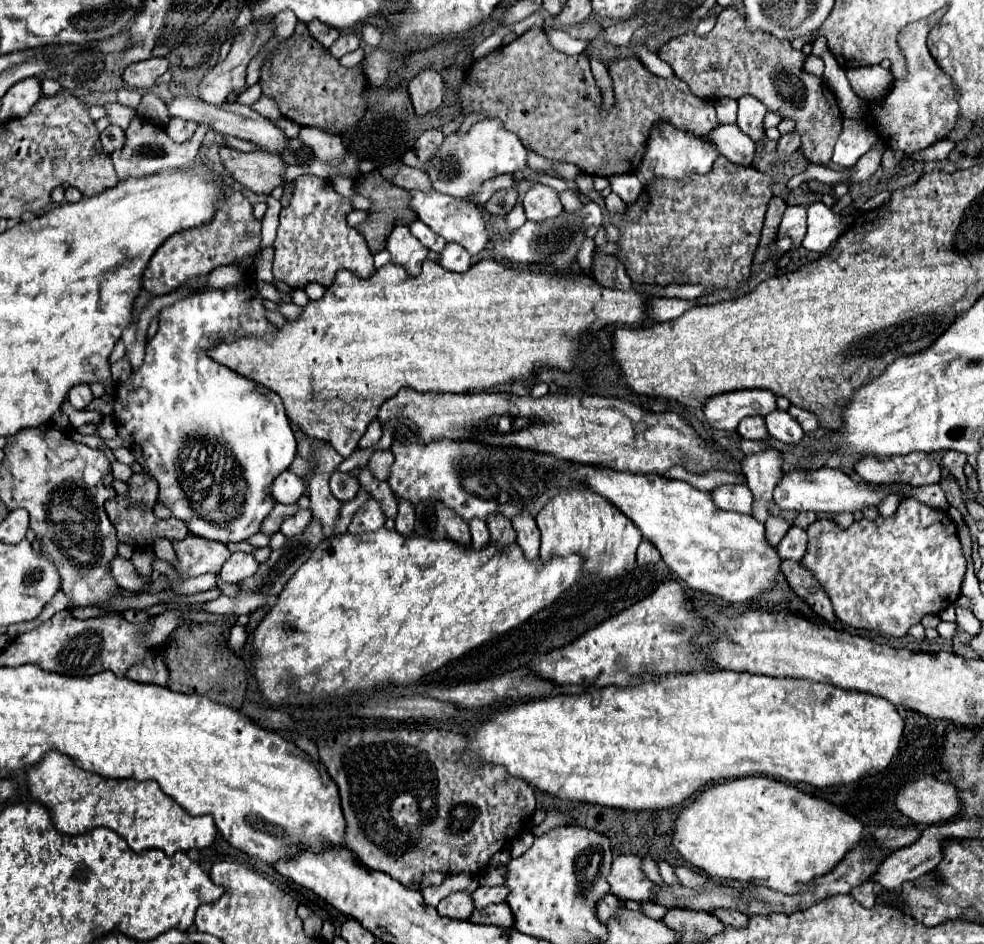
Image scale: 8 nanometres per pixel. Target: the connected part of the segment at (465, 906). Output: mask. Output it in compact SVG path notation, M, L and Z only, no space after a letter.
M456 892L448 898L444 898L440 904L438 904L438 914L440 916L446 916L446 918L454 918L454 920L468 920L472 910L474 910L474 904L472 904L472 894L470 892Z

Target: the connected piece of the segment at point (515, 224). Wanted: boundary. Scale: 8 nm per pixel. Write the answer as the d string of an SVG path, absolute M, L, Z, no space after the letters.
M518 202L518 204L512 208L512 212L510 212L510 214L506 214L506 224L508 224L508 228L510 228L510 230L516 230L516 228L520 228L524 222L526 222L524 206Z

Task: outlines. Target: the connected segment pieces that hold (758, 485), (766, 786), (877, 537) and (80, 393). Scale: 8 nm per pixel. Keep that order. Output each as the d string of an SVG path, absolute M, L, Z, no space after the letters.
M776 448L748 454L742 460L742 472L746 476L748 488L756 496L756 510L752 512L752 516L760 522L766 522L768 502L772 500L772 492L784 476L782 462L782 452Z
M748 776L706 786L700 796L676 818L672 846L686 862L706 872L710 878L740 880L756 886L766 886L782 894L806 890L816 876L828 874L848 850L860 840L866 840L864 826L826 800L814 798L766 776Z
M906 498L900 502L898 510L894 516L890 518L882 518L878 516L874 522L868 522L868 520L860 520L860 522L854 522L850 528L840 528L834 520L830 518L822 518L822 520L816 520L814 524L808 526L808 550L806 550L806 556L802 558L802 564L812 570L812 574L818 578L818 582L824 586L826 594L830 596L832 600L832 606L834 606L834 612L838 616L838 620L842 620L844 624L852 626L852 628L864 628L864 630L878 630L882 634L888 634L888 636L904 636L908 634L910 626L918 624L922 620L922 616L926 614L940 614L944 608L952 606L958 596L960 596L960 584L962 584L962 578L964 578L964 572L966 572L966 562L964 562L964 556L962 556L962 548L960 548L960 540L958 540L958 530L956 530L956 524L954 520L950 518L948 512L944 510L938 510L938 508L930 508L922 502L918 502L916 498Z
M78 384L78 386L74 386L74 388L70 390L70 394L68 394L68 402L70 402L76 410L86 408L92 398L94 398L94 396L92 396L88 384Z

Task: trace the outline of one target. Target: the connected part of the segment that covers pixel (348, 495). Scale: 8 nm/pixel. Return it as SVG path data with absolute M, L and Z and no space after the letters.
M334 472L332 478L330 478L330 488L340 502L346 502L346 500L352 500L358 494L360 482L358 482L358 478L354 478L346 472Z

